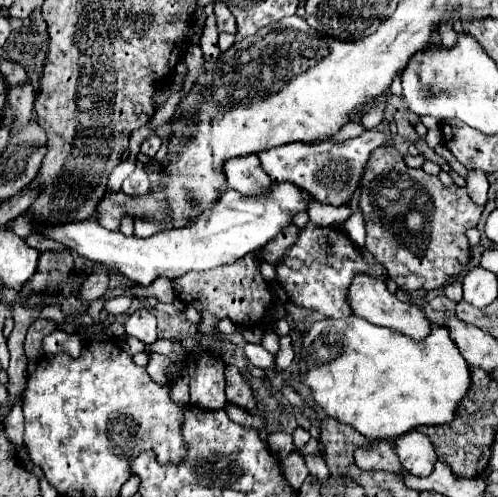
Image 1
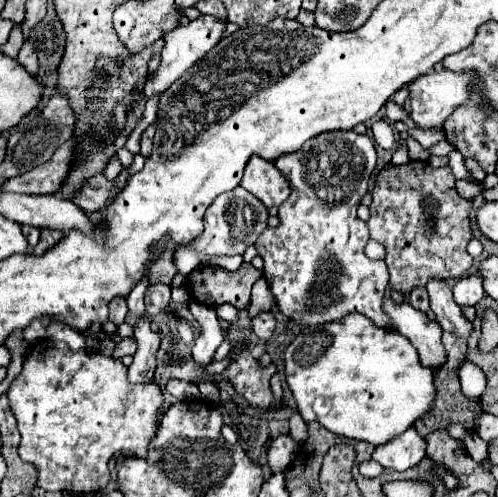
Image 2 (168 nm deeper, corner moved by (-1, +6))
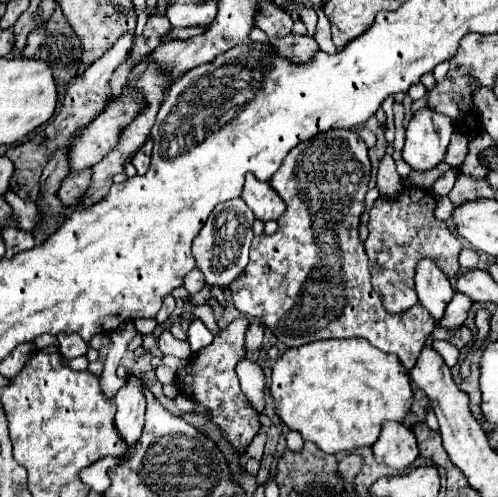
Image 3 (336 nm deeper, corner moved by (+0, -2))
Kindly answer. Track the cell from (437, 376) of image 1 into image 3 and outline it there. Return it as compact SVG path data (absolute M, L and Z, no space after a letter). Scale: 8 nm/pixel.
M345 338L345 340L319 340L305 346L289 348L273 366L271 376L271 396L275 402L275 412L281 420L299 430L305 440L315 442L323 452L353 452L361 446L373 446L381 426L385 422L403 422L411 412L413 388L409 370L401 364L397 356L391 356L379 348L373 348L365 338Z

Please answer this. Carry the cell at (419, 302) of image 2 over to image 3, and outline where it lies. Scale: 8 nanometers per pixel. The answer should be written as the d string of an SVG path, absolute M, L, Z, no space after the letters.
M331 130L331 132L323 132L299 146L295 146L289 154L287 154L287 160L283 162L283 168L279 168L279 172L275 172L275 176L271 178L271 186L275 188L275 192L285 200L287 204L287 210L283 212L283 216L277 220L279 222L279 228L275 234L267 236L267 234L261 234L261 236L255 236L253 244L251 244L251 256L249 256L249 264L245 268L245 276L241 280L235 280L231 284L231 292L233 292L233 302L235 302L235 308L243 314L247 314L249 318L257 318L261 320L285 346L303 346L307 342L317 342L317 340L325 340L325 338L355 338L355 336L361 336L361 338L367 338L375 348L383 350L383 352L389 352L389 354L397 354L399 360L403 362L405 368L413 368L423 344L425 344L425 338L427 334L433 332L435 328L435 320L431 318L431 314L421 306L421 304L415 304L413 308L409 308L407 312L399 314L399 316L391 316L383 304L381 304L381 298L379 294L373 292L371 288L371 276L369 276L369 266L367 266L367 252L363 248L363 242L359 240L359 216L365 212L365 192L367 192L367 186L369 186L369 180L371 180L371 162L369 162L369 156L367 156L367 146L365 142L359 138L359 134L355 130L351 132L339 132L339 130Z

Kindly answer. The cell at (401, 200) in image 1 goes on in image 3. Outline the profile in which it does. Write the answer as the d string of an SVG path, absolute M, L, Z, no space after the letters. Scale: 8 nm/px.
M403 186L403 190L395 198L379 196L371 206L369 214L369 240L365 242L365 250L371 264L383 266L383 272L371 272L373 290L381 296L383 306L391 314L405 312L407 308L417 304L415 292L415 268L419 260L431 258L447 278L455 278L461 272L459 252L463 246L459 238L453 236L445 220L435 216L437 200L429 190L421 190L415 186Z

